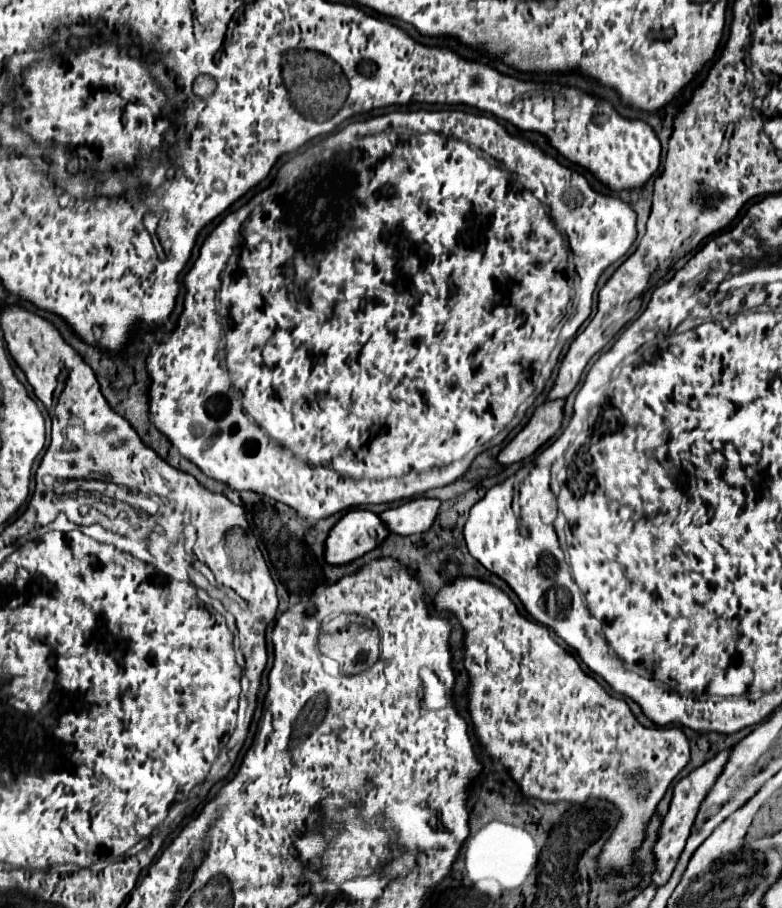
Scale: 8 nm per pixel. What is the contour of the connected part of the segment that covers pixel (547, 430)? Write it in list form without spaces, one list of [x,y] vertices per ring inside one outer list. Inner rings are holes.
[[[548,400],[538,406],[530,418],[530,422],[510,440],[510,444],[498,454],[498,462],[510,466],[532,456],[544,442],[548,442],[562,426],[564,418],[564,402],[566,400]]]

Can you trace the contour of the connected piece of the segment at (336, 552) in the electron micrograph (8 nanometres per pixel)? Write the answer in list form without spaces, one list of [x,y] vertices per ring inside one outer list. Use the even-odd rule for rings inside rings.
[[[352,510],[340,518],[326,540],[326,562],[348,564],[388,538],[388,526],[370,510]]]

